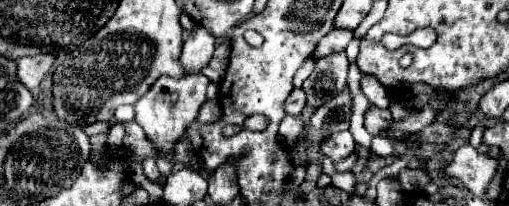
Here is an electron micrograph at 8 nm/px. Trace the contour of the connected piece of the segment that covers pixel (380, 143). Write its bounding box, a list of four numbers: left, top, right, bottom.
[371,137,409,157]

